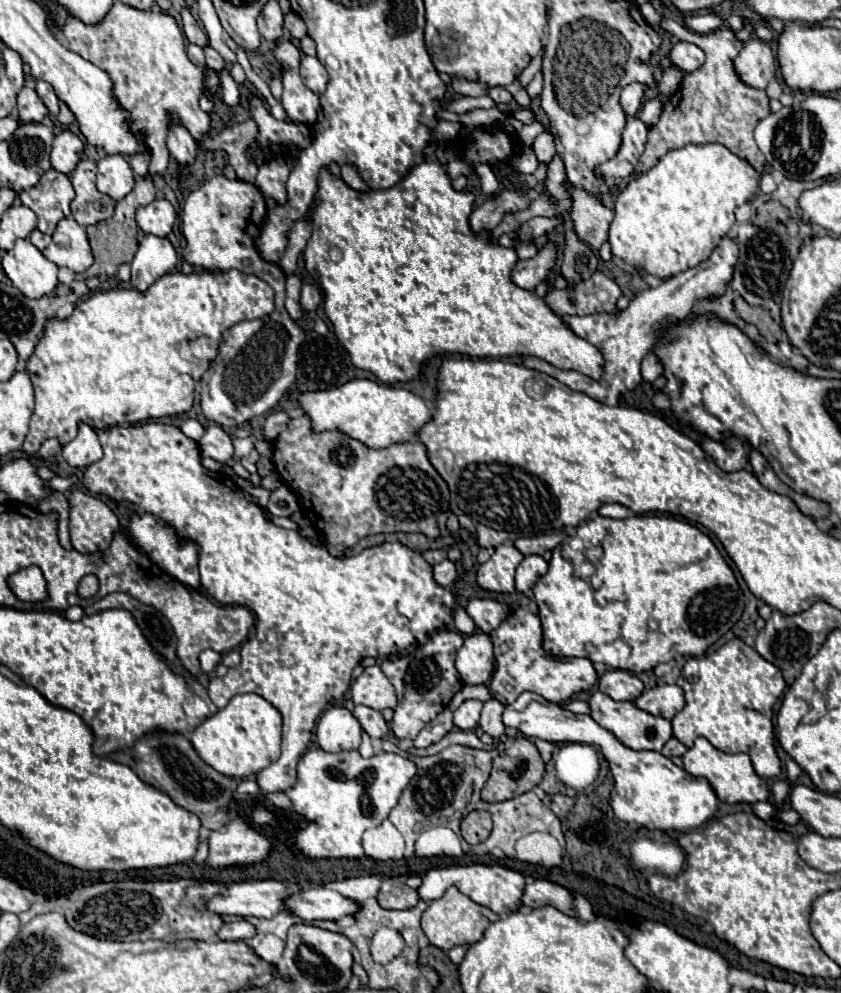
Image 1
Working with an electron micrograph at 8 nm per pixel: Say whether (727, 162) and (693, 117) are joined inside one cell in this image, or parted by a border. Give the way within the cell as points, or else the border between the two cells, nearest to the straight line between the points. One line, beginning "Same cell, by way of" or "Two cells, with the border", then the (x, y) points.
Two cells, with the border (659, 162), (670, 150), (680, 149), (688, 144), (722, 144), (732, 154), (739, 156), (742, 160), (746, 160), (756, 172), (761, 173)

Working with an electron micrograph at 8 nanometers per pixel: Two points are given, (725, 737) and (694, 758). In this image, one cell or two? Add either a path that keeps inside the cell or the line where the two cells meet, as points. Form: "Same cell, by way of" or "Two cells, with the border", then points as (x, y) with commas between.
Two cells, with the border (689, 749), (694, 746), (696, 738), (704, 737), (714, 748), (722, 752), (746, 753), (751, 758), (756, 774), (768, 781)

